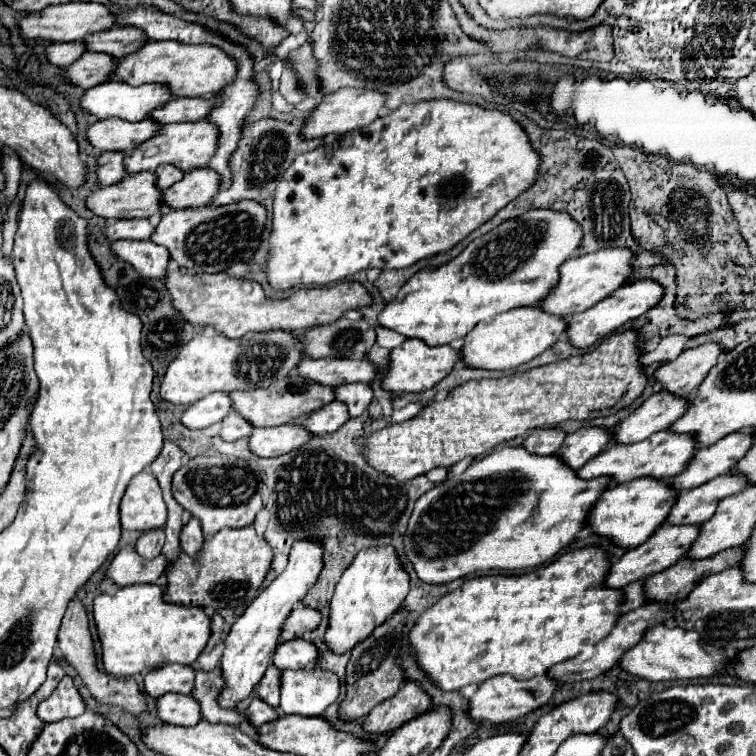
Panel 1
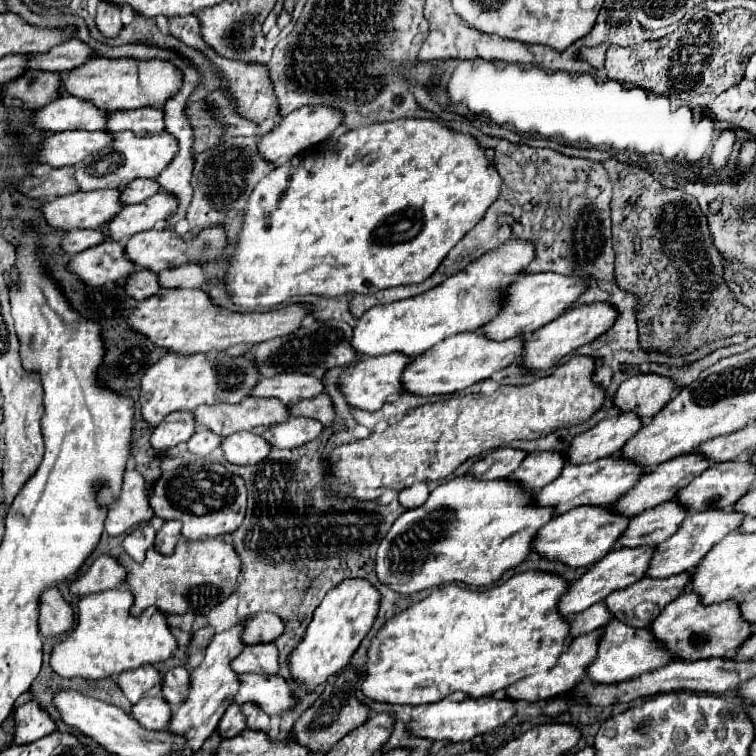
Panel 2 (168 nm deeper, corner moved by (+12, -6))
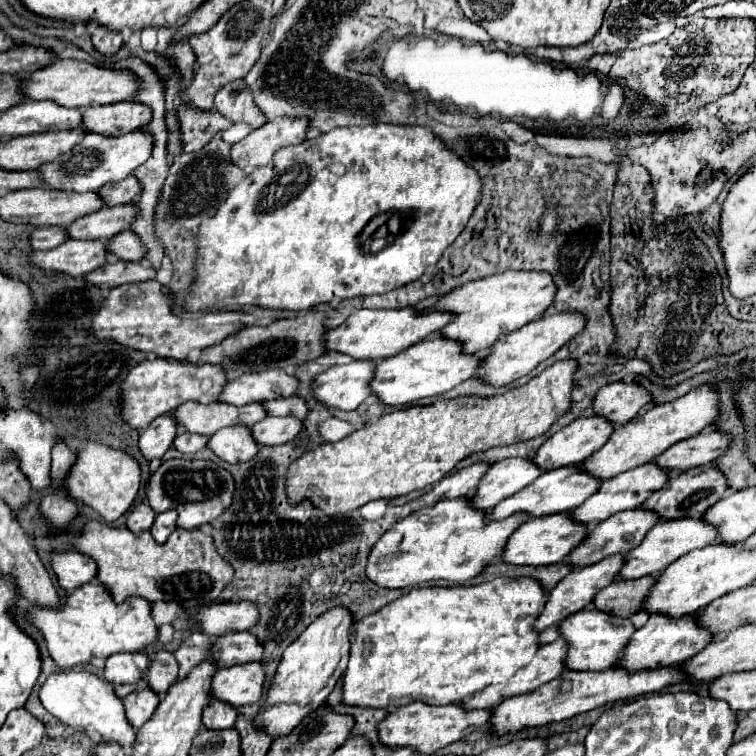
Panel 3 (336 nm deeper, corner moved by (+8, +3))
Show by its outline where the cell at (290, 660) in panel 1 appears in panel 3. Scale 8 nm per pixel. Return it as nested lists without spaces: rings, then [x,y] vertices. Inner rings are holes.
[[[234,632],[220,636],[218,642],[212,646],[212,652],[216,652],[220,666],[232,666],[232,664],[246,664],[246,662],[260,662],[264,656],[264,646],[252,632]]]

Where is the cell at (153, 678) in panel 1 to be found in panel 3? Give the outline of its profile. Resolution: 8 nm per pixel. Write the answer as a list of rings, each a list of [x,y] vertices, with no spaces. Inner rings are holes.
[[[142,652],[116,654],[106,660],[104,678],[112,684],[138,684],[138,680],[148,672],[150,658]]]

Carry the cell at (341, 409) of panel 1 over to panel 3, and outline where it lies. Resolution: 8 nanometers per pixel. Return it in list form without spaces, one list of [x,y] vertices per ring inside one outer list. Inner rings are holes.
[[[268,416],[266,420],[254,424],[252,436],[258,444],[262,446],[276,446],[276,444],[286,444],[298,436],[302,430],[302,422],[288,416],[288,418],[272,418]]]

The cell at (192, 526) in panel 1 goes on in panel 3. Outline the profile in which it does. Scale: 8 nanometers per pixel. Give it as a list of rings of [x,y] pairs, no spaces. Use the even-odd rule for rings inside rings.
[[[168,510],[168,512],[156,516],[150,532],[158,544],[164,544],[166,538],[176,530],[176,518],[178,518],[176,510]]]

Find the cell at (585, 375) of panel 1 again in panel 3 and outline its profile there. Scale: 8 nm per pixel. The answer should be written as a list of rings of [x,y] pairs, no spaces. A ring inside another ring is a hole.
[[[560,360],[550,368],[546,368],[544,372],[530,378],[524,386],[510,388],[508,392],[498,396],[490,396],[490,398],[460,396],[454,400],[438,400],[436,404],[410,406],[410,408],[396,410],[392,414],[384,414],[378,422],[364,424],[344,440],[326,442],[316,446],[314,450],[304,452],[288,472],[288,484],[286,484],[288,498],[292,504],[298,504],[300,500],[310,498],[312,502],[316,502],[320,510],[324,510],[328,516],[334,516],[334,514],[346,514],[350,510],[356,510],[376,498],[396,498],[412,490],[422,490],[426,486],[432,486],[440,482],[444,476],[448,476],[462,458],[474,452],[488,450],[492,446],[514,444],[514,442],[522,442],[522,440],[530,440],[546,434],[550,426],[556,422],[556,418],[570,412],[572,390],[576,386],[574,374],[576,374],[576,360]]]

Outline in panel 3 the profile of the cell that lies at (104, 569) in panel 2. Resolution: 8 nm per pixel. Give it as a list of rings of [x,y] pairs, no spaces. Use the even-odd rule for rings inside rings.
[[[66,552],[54,554],[50,560],[58,576],[58,584],[66,592],[74,592],[82,584],[96,580],[96,562],[90,556],[84,556],[80,552]]]

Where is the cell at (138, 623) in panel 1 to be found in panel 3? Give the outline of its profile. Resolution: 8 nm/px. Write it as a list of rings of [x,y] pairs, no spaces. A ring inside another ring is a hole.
[[[88,582],[88,584],[80,586],[78,590],[74,590],[60,608],[34,608],[32,622],[34,622],[34,626],[38,626],[42,630],[48,652],[62,670],[72,668],[76,664],[88,664],[94,658],[106,660],[108,656],[118,654],[118,652],[142,652],[146,646],[154,644],[158,638],[158,626],[152,618],[152,604],[148,600],[128,598],[126,602],[116,604],[112,600],[112,594],[98,582]]]

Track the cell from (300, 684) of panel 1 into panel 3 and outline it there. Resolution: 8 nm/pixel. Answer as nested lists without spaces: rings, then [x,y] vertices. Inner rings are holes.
[[[260,662],[240,664],[232,668],[220,668],[212,680],[212,694],[216,700],[232,706],[256,704],[264,690],[266,672]]]

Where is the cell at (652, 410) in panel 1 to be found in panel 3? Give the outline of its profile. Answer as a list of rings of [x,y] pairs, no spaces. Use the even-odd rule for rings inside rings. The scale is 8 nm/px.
[[[602,416],[578,418],[566,428],[558,430],[552,438],[548,438],[534,460],[542,470],[554,470],[568,464],[580,464],[608,442],[608,436],[614,432],[614,424],[604,420]]]

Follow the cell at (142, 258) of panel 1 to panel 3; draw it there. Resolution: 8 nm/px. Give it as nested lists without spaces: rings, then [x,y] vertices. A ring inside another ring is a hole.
[[[66,240],[58,248],[32,252],[30,260],[42,270],[64,272],[74,278],[84,278],[88,272],[104,266],[108,248],[104,240]]]

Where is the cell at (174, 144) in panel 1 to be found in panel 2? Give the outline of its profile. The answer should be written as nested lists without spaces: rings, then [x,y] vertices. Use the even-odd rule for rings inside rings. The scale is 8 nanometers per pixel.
[[[116,133],[112,143],[84,161],[80,161],[74,167],[74,181],[78,185],[78,191],[94,191],[94,189],[122,189],[130,181],[140,177],[156,177],[168,161],[172,161],[172,155],[176,155],[176,139],[168,137],[168,133],[158,135],[144,135],[136,137],[134,133]]]

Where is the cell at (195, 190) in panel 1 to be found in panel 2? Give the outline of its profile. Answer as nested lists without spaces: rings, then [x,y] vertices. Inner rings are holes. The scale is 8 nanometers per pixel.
[[[156,193],[144,203],[122,207],[120,213],[116,213],[108,223],[100,227],[100,231],[106,239],[126,241],[140,231],[160,229],[174,211],[176,201],[172,201],[172,197],[164,197],[164,193]]]

